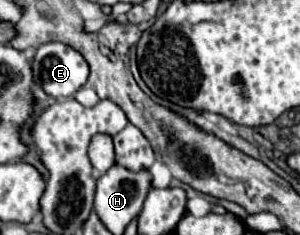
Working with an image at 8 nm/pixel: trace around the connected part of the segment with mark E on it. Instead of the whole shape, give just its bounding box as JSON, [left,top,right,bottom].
[33,43,89,97]

